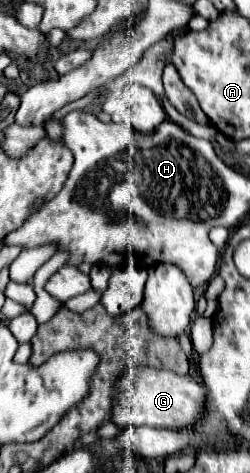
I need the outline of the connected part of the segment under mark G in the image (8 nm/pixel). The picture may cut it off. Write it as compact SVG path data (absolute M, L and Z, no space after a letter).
M129 366L125 378L119 380L117 404L113 408L113 422L117 426L151 426L151 428L165 428L165 430L189 430L193 428L203 416L207 392L205 386L177 374L169 374L165 370L149 370L139 366Z

